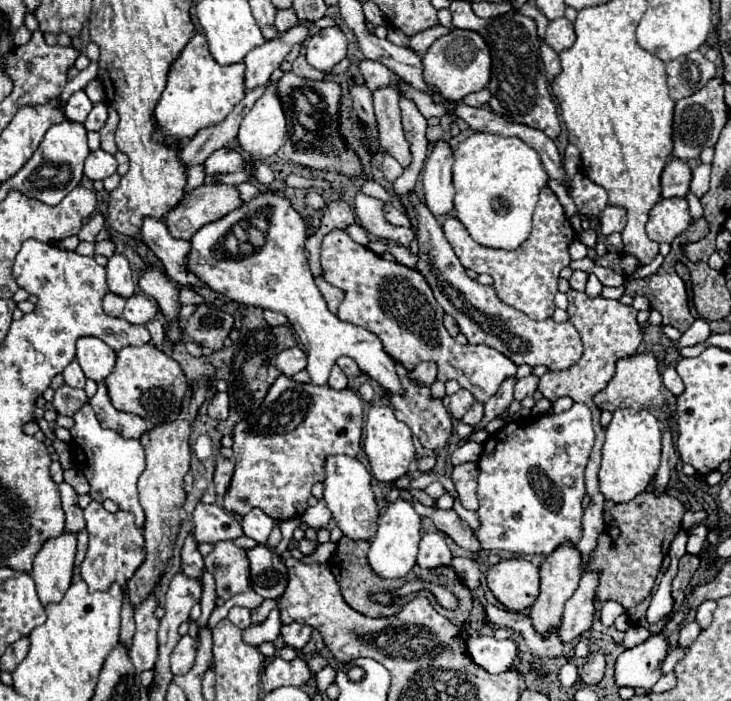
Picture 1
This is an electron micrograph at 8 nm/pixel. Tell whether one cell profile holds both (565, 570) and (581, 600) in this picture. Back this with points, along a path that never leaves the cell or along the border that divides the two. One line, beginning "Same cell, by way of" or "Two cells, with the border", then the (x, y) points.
Two cells, with the border (557, 630), (561, 625), (565, 602), (573, 596), (575, 590), (579, 587), (583, 573)

